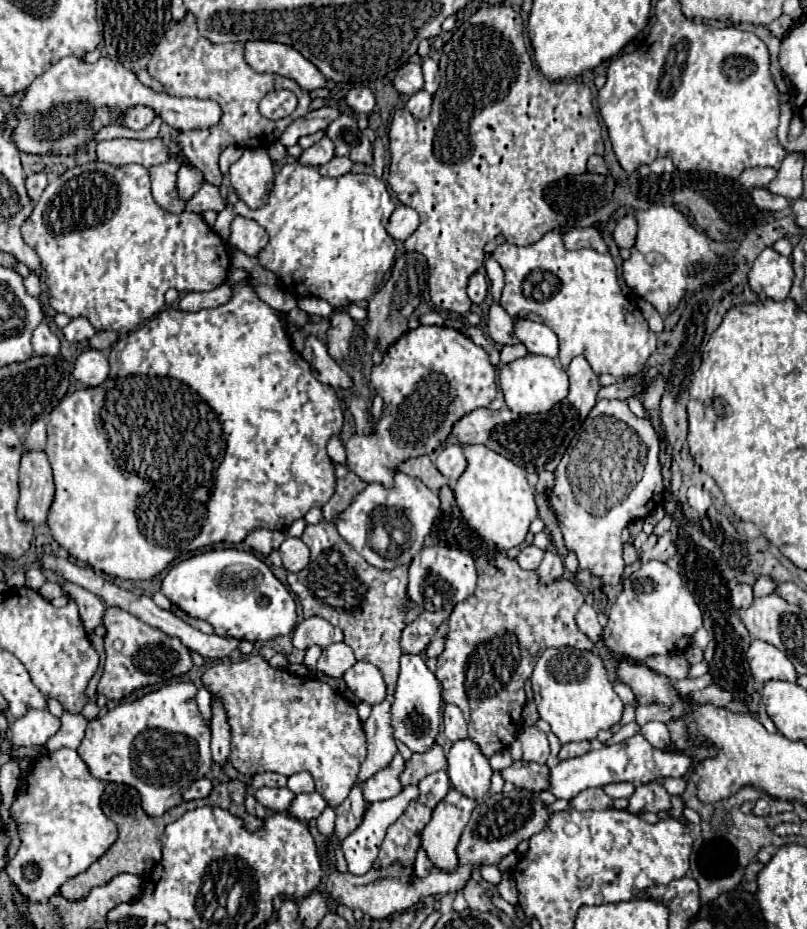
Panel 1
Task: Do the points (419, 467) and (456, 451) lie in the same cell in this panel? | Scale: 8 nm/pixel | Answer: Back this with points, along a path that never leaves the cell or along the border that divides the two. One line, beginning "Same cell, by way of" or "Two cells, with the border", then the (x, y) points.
Two cells, with the border (434, 458), (436, 468), (438, 468), (438, 470), (448, 479), (449, 485)

